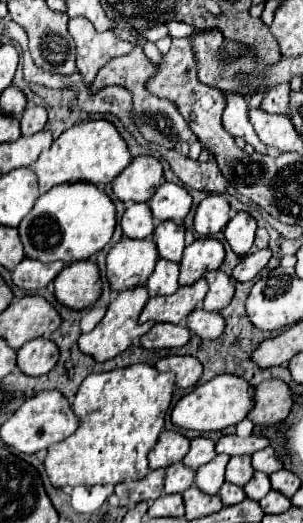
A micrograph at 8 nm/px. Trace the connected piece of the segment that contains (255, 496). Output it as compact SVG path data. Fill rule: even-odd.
M255 472L255 476L243 486L247 498L251 500L261 500L269 490L271 490L271 482L269 482L269 476L263 474L263 472Z

